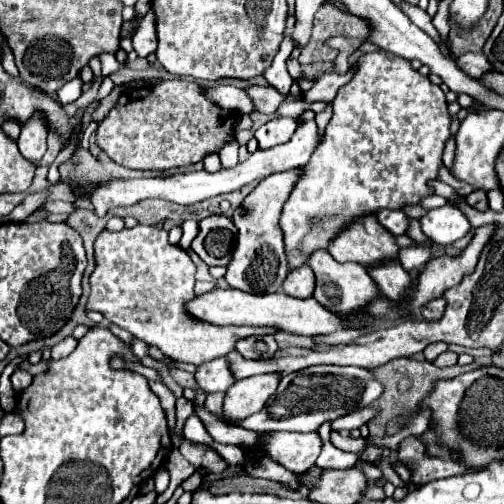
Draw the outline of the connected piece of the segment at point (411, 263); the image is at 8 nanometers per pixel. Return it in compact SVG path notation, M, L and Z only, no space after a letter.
M412 241L410 247L402 247L398 251L398 261L402 263L402 267L406 271L422 267L424 263L428 263L430 257L432 257L432 243L416 243L416 241Z

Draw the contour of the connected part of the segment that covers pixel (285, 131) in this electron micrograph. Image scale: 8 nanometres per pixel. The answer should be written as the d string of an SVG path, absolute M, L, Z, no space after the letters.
M284 117L284 119L272 119L266 125L262 125L260 129L256 129L256 139L260 143L260 149L268 149L280 143L286 143L294 134L298 123L292 117Z

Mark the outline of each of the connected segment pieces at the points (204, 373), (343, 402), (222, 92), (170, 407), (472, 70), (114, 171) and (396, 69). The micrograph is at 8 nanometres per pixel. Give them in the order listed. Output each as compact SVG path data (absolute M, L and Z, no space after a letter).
M224 357L214 359L212 363L204 363L196 371L196 383L206 391L206 393L218 393L218 391L228 391L236 379L228 371L228 363Z
M316 365L282 377L280 387L260 413L242 419L238 425L250 431L318 431L324 421L332 421L356 407L368 407L382 395L380 383L368 369Z
M216 85L216 87L206 87L206 97L208 101L216 101L216 105L236 111L236 113L252 113L254 107L248 99L248 95L232 85Z
M150 381L150 389L158 395L162 409L166 413L166 419L168 419L168 429L170 429L170 433L174 433L174 429L176 429L176 397L174 397L174 393L166 385L156 383L156 381Z
M464 53L464 55L456 57L454 61L456 61L456 65L458 65L466 75L470 75L470 77L474 77L474 79L478 79L480 75L484 75L486 71L492 69L492 65L488 63L488 59L484 59L482 53Z
M79 145L74 155L58 167L62 181L72 183L99 183L108 179L129 179L164 176L164 172L124 168L113 161L102 162Z
M376 51L376 53L366 53L362 55L358 61L356 61L356 73L354 77L342 85L338 89L338 95L336 99L332 101L332 109L334 109L334 115L332 115L332 121L328 123L326 127L326 133L324 133L324 141L318 145L318 149L312 153L310 161L302 167L302 175L298 177L288 201L284 203L284 209L282 209L282 217L280 217L280 227L284 231L284 243L286 243L286 253L288 253L288 261L290 261L290 269L298 267L298 265L304 265L306 257L314 251L314 249L326 249L328 241L352 219L358 219L360 215L366 215L366 213L374 213L378 209L400 209L402 205L416 205L424 195L432 195L432 189L428 187L428 179L434 179L438 177L438 167L442 163L442 149L444 149L444 141L450 137L450 115L448 115L448 103L446 103L446 97L442 93L442 89L438 85L434 85L428 77L420 75L418 71L414 71L410 67L410 61L402 59L402 57L396 57L392 53L386 53L386 51Z

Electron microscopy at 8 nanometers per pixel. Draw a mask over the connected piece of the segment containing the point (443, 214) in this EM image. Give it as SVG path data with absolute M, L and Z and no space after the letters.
M444 205L428 211L420 219L420 225L424 235L438 245L452 245L472 229L468 217L454 205Z

